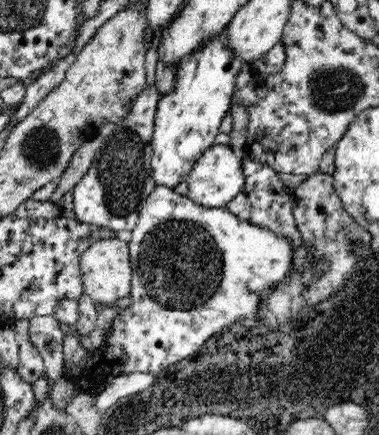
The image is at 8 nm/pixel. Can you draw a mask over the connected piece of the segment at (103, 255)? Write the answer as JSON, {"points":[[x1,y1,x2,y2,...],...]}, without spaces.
{"points":[[117,237,92,241,82,253,79,265,82,271,83,293,99,307,114,305,118,300,131,296,133,267,127,242]]}

